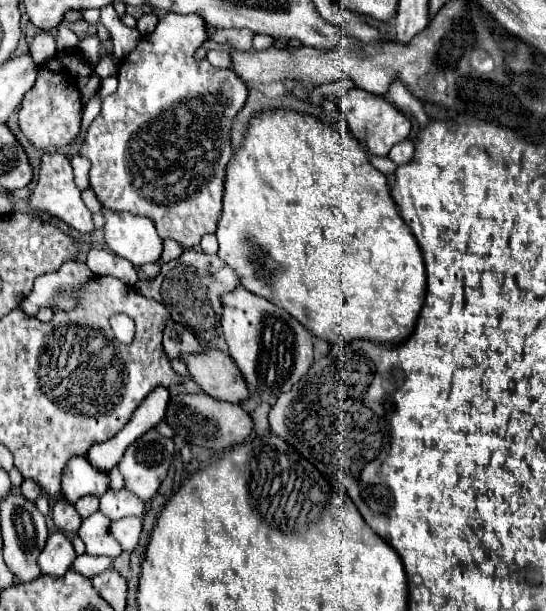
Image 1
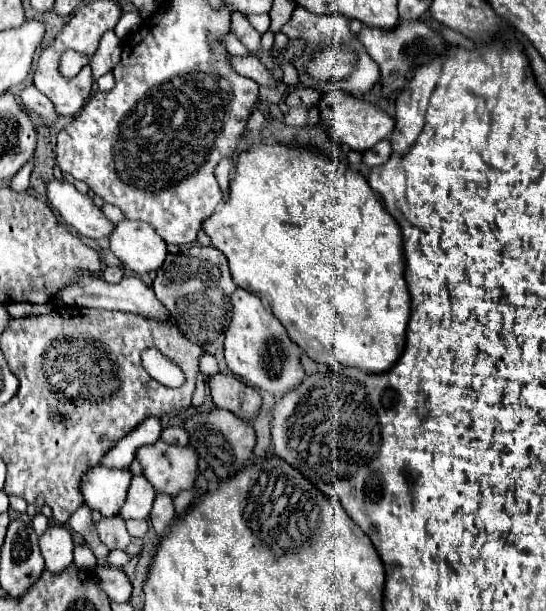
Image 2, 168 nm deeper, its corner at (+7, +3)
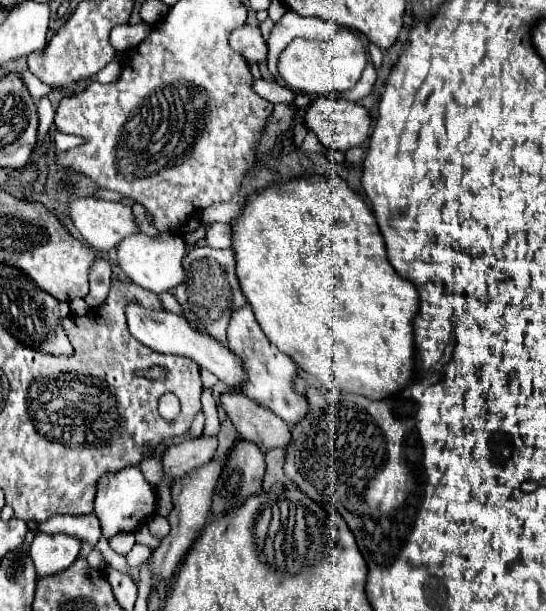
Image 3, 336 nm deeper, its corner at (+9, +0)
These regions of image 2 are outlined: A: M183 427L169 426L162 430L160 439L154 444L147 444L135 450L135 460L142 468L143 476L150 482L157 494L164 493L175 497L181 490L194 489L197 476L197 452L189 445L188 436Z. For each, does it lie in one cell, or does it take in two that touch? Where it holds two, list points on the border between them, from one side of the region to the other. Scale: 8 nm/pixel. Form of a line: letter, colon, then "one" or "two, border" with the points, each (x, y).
A: two, border (160, 439), (168, 443), (188, 445)

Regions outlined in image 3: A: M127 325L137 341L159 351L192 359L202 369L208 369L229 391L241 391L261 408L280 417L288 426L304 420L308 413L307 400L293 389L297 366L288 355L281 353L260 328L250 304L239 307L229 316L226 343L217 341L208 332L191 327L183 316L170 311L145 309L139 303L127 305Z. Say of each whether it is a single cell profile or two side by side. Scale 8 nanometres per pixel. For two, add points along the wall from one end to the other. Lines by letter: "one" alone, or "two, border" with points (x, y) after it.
A: two, border (226, 343), (228, 348), (241, 360), (245, 368), (246, 380), (241, 390)

